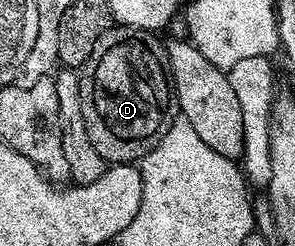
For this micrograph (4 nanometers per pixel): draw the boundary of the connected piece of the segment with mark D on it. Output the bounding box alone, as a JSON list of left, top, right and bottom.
[80,26,178,165]

